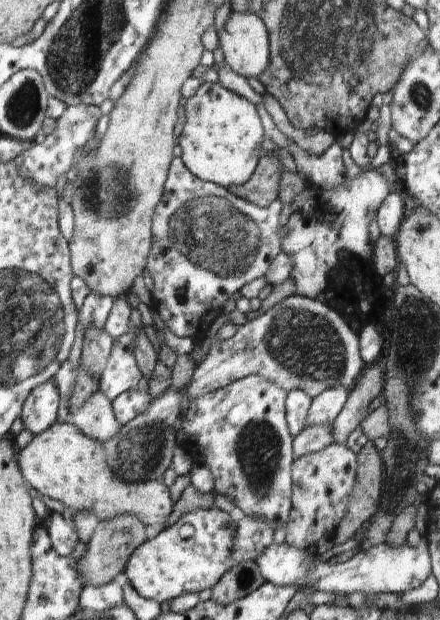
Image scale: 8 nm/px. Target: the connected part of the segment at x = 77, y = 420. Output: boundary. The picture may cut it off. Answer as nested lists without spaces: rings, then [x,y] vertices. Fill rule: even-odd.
[[[100,390],[93,393],[75,413],[68,416],[68,420],[90,439],[102,443],[111,439],[122,425],[115,418],[112,402]]]

